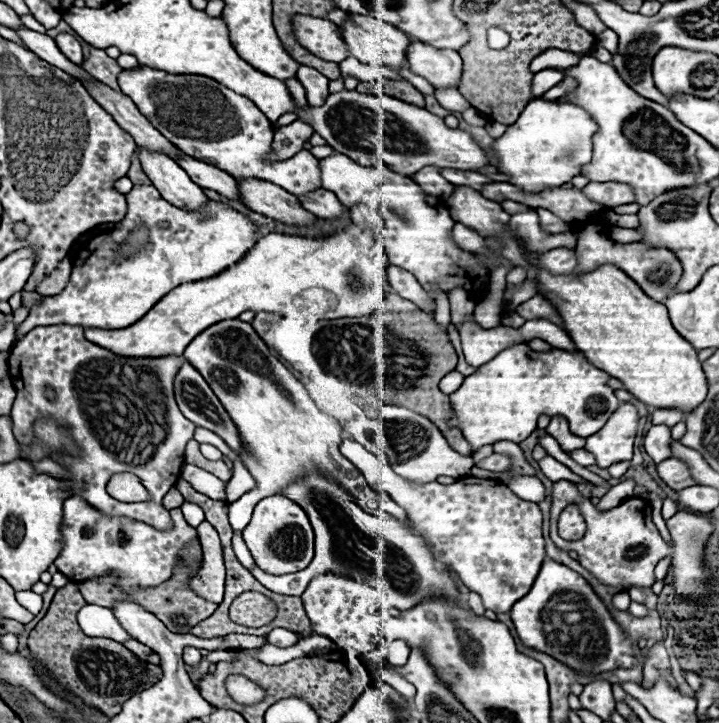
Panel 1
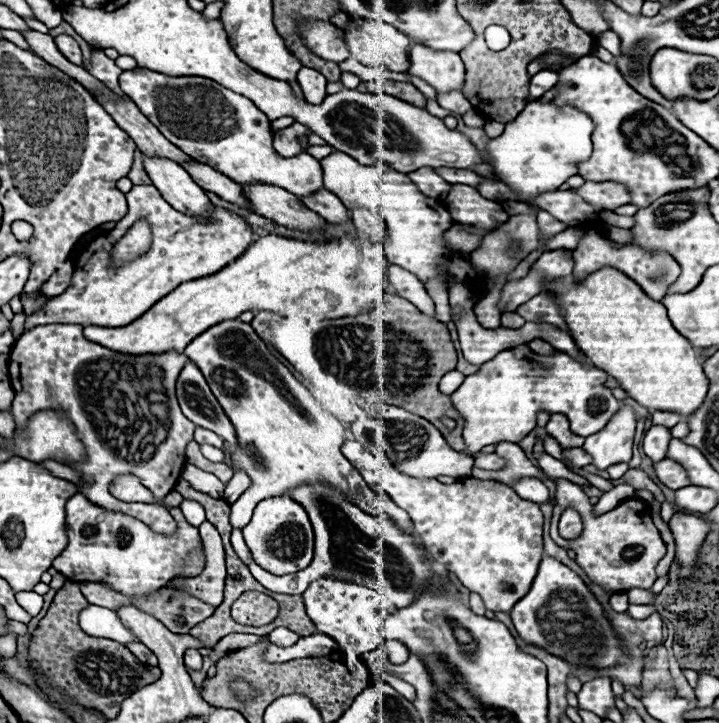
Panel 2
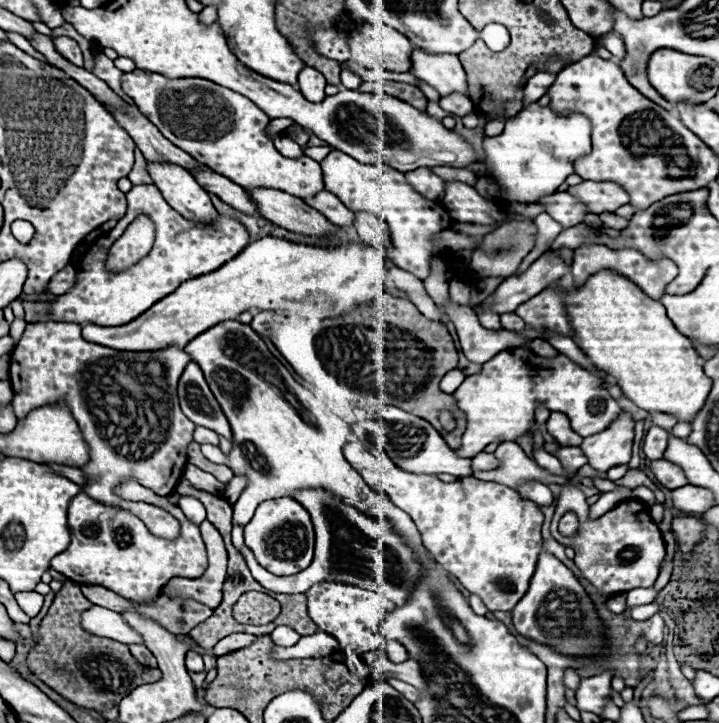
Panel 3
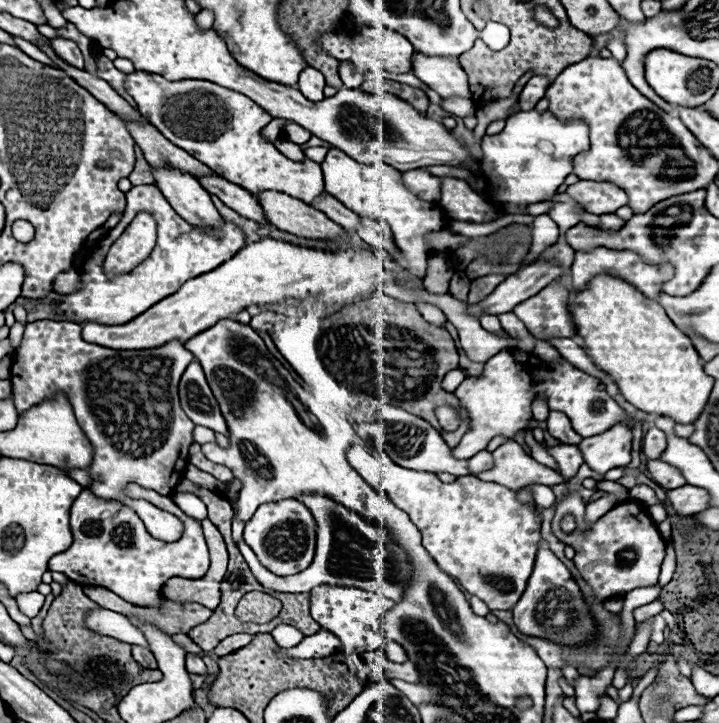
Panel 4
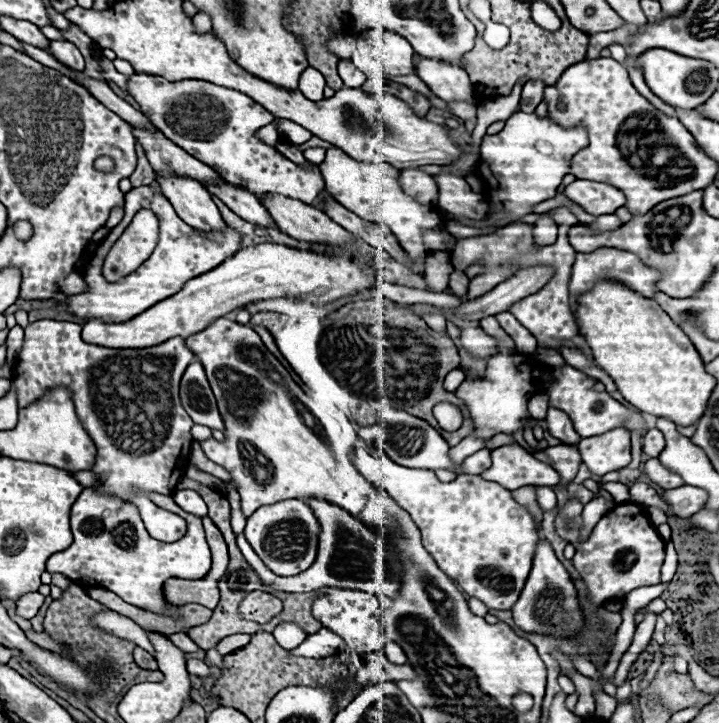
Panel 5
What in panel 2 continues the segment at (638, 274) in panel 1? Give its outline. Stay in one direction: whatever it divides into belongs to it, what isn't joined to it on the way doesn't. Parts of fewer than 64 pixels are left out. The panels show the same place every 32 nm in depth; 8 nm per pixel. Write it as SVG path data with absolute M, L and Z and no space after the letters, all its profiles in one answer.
M588 224L586 226L586 234L582 236L578 248L574 250L574 278L582 280L584 276L588 276L590 272L602 268L602 266L614 266L620 272L624 272L628 278L632 278L652 300L662 300L668 294L668 288L678 280L680 276L680 264L668 254L668 252L646 252L644 248L636 246L636 244L628 244L628 246L612 246L606 238L605 226Z

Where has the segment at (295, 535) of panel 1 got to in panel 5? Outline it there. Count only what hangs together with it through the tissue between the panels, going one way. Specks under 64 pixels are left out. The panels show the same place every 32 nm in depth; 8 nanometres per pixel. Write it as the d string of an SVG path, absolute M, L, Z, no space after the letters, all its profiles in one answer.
M280 500L276 504L262 506L248 518L244 528L248 544L260 556L260 560L278 576L294 576L314 562L318 532L320 524L302 500Z

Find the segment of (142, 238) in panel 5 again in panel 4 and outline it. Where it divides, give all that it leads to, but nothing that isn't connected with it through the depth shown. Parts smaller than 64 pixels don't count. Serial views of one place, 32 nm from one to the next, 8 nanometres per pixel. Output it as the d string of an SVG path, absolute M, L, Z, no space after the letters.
M140 212L124 230L124 234L112 244L104 262L104 272L110 278L130 272L152 252L154 244L156 244L156 222L150 214Z

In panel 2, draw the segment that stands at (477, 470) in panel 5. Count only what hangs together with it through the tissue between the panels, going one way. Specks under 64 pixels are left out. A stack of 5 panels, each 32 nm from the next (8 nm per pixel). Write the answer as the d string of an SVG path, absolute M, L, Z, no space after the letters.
M488 454L488 456L480 456L476 462L474 462L476 468L482 468L482 470L502 470L506 466L506 460L496 456L496 454Z

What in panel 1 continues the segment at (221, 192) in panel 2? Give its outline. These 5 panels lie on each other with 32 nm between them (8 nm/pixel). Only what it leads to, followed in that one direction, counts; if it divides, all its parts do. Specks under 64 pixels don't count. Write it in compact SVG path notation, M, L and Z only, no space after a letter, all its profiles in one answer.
M182 154L174 158L188 174L190 178L200 184L202 188L210 188L210 190L216 190L220 194L224 194L226 198L232 198L232 200L238 200L238 184L232 176L228 176L224 170L212 166L212 164L206 164L198 158L192 158L188 154Z

